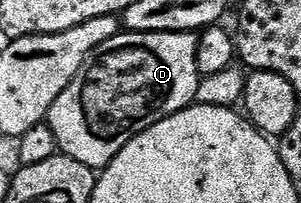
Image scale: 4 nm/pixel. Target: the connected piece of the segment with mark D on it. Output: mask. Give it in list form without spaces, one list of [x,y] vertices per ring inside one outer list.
[[[121,32],[103,42],[50,108],[46,124],[54,132],[57,147],[99,172],[134,136],[193,105],[202,77],[197,41],[192,32]]]

